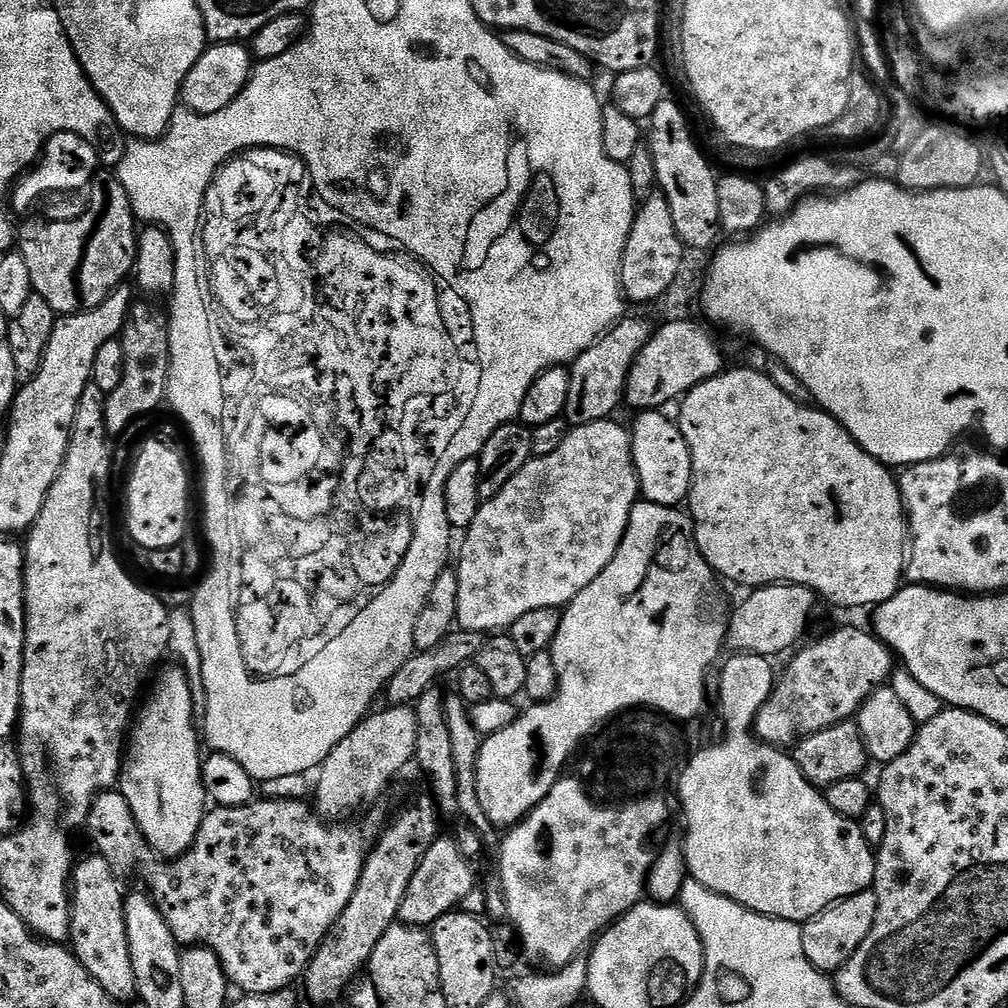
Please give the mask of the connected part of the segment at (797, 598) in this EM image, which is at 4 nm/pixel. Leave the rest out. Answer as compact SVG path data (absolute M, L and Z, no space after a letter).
M766 584L763 588L749 591L747 595L731 613L727 647L736 652L753 652L769 658L776 658L787 648L795 649L812 620L812 611L818 603L816 593L801 584Z

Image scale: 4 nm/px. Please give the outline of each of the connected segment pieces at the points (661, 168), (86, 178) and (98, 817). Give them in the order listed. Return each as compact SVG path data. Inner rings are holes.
M672 98L665 100L654 110L650 117L652 129L647 129L646 144L654 158L654 170L656 171L656 182L659 191L663 192L665 198L670 202L670 214L674 214L674 226L678 226L678 234L682 242L689 249L708 248L716 240L716 235L721 235L720 211L718 210L718 179L717 173L712 173L706 157L700 153L698 145L692 141L692 132L688 129L688 120L684 112L672 101Z
M62 131L54 134L41 148L38 161L31 172L23 173L13 185L10 194L10 206L13 213L28 213L34 202L39 203L45 196L58 192L83 191L87 189L95 179L99 169L97 147L86 142L80 135Z
M109 790L99 792L92 799L92 805L88 810L86 831L96 839L95 851L98 855L106 858L106 862L110 862L110 866L115 868L121 877L140 876L141 882L145 884L141 885L158 906L162 918L166 918L166 926L170 926L177 944L212 948L214 954L218 954L218 962L223 966L224 973L228 976L229 985L233 989L241 988L239 990L241 993L250 996L265 996L271 992L283 992L291 989L293 987L292 983L295 980L297 983L303 977L312 956L320 949L321 944L328 939L340 920L340 915L346 910L346 906L358 886L358 878L364 869L364 859L368 857L370 851L370 840L367 840L354 825L340 824L344 822L329 823L327 819L317 815L309 805L308 808L300 800L260 800L260 798L253 799L250 804L234 806L233 808L213 807L211 810L205 811L204 821L201 822L198 834L189 848L178 857L164 859L157 856L146 842L146 838L134 818L126 798L118 790Z

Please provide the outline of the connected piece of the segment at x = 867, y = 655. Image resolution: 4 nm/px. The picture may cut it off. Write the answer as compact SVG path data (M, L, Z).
M836 628L817 644L803 648L795 653L797 656L777 679L772 696L756 715L754 734L765 744L792 746L818 730L852 720L873 688L887 685L894 671L892 649L868 630Z

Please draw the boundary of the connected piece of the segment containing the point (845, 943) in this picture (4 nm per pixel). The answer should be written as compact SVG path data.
M875 891L859 892L850 898L831 904L824 912L804 921L802 925L802 950L806 950L806 958L819 972L835 973L866 942L866 934L874 926L874 918L878 914L878 898Z

